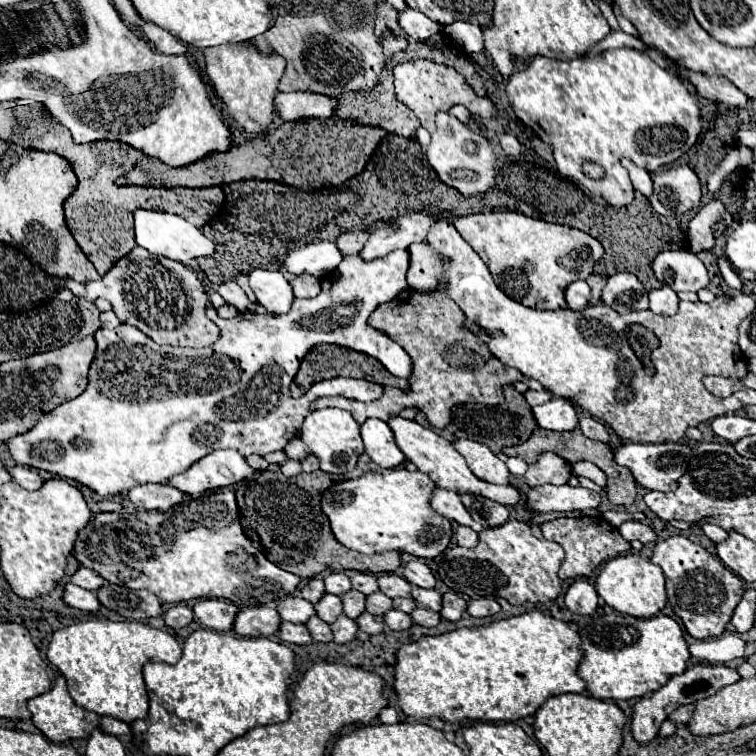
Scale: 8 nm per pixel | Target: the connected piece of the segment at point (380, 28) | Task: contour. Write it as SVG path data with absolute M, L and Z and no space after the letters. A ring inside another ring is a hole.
M380 1L378 9L376 9L374 33L400 33L402 29L398 27L396 19L398 19L398 11L392 5L388 5L386 1Z

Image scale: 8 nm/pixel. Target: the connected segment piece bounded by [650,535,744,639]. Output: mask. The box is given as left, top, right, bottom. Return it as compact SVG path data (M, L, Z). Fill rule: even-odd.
M680 535L658 543L650 561L664 571L668 601L674 607L676 615L684 621L686 631L694 639L720 637L744 595L740 577L736 577L728 567L714 559L704 547Z

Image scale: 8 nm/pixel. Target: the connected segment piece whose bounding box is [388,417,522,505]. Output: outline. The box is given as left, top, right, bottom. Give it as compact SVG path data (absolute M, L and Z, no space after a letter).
M392 417L388 421L390 429L394 431L394 437L396 437L396 445L400 447L400 451L418 467L418 471L422 471L424 475L428 475L438 487L442 489L448 489L448 491L454 491L454 493L472 493L472 495L482 495L482 497L488 497L492 501L498 501L502 505L516 505L520 503L522 495L520 491L514 487L514 485L492 485L492 483L486 483L482 479L478 479L466 465L464 457L452 447L450 441L446 441L444 437L440 437L438 433L434 433L432 429L428 427L422 427L418 425L416 421L406 421L402 417Z

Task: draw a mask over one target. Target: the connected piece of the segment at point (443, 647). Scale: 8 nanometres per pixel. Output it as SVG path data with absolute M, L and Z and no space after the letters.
M528 611L524 615L492 621L488 625L472 629L456 629L444 635L422 637L416 643L402 645L396 651L396 695L400 709L418 721L440 717L442 721L478 719L478 721L516 721L526 715L534 715L548 697L562 693L584 693L586 681L578 675L582 661L580 633L570 623L544 615L540 611Z

